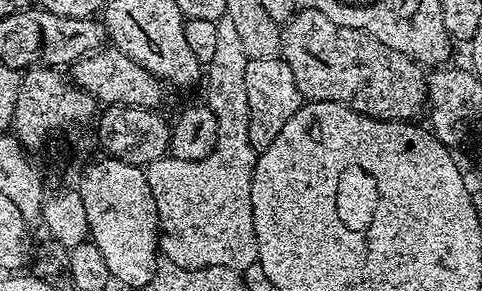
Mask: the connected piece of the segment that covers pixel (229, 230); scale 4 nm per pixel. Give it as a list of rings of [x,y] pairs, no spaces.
[[[224,17],[216,22],[217,48],[215,57],[207,64],[203,75],[205,83],[204,102],[215,113],[219,121],[219,141],[215,149],[203,161],[182,163],[180,161],[162,161],[152,163],[145,171],[154,194],[155,207],[158,210],[160,227],[159,251],[166,259],[183,267],[203,268],[207,266],[229,266],[233,270],[244,272],[245,268],[257,262],[257,238],[255,221],[251,209],[251,181],[257,164],[258,152],[253,150],[251,137],[247,137],[247,65],[249,58],[243,53],[243,44],[235,24]]]

